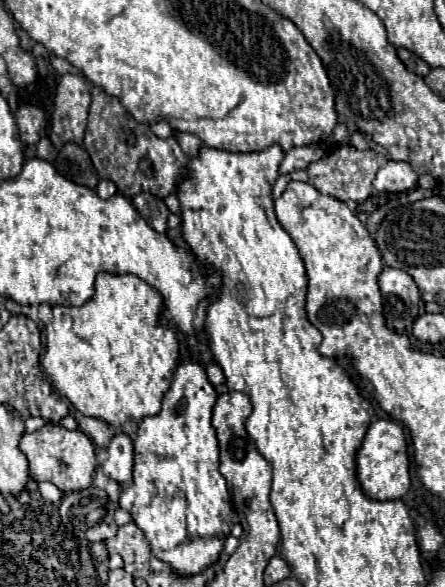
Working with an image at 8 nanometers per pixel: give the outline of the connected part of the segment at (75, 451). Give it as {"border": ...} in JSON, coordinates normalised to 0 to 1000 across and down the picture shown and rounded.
{"border":[[[103,722],[99,729],[54,739],[45,750],[45,770],[63,780],[63,807],[81,821],[117,821],[139,838],[189,835],[207,825],[207,807],[216,801],[216,777],[207,750],[180,733],[148,733],[126,722]]]}

